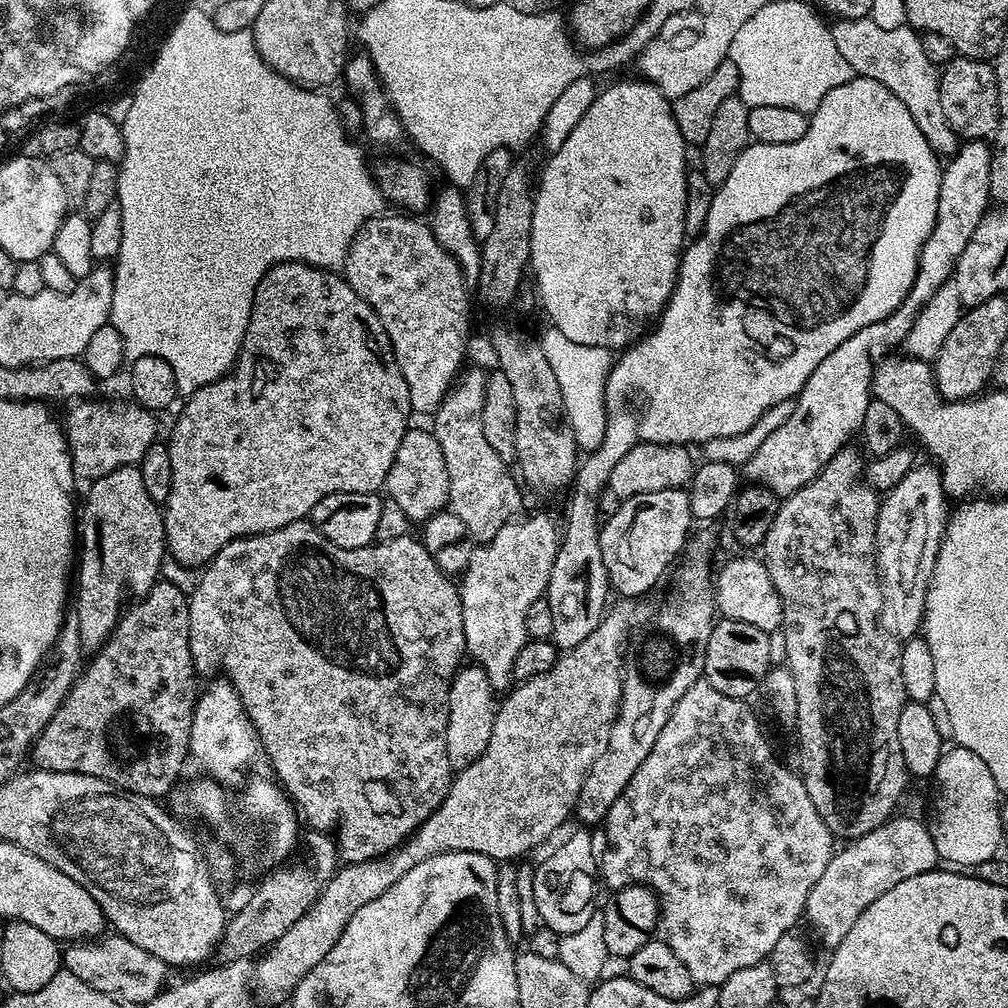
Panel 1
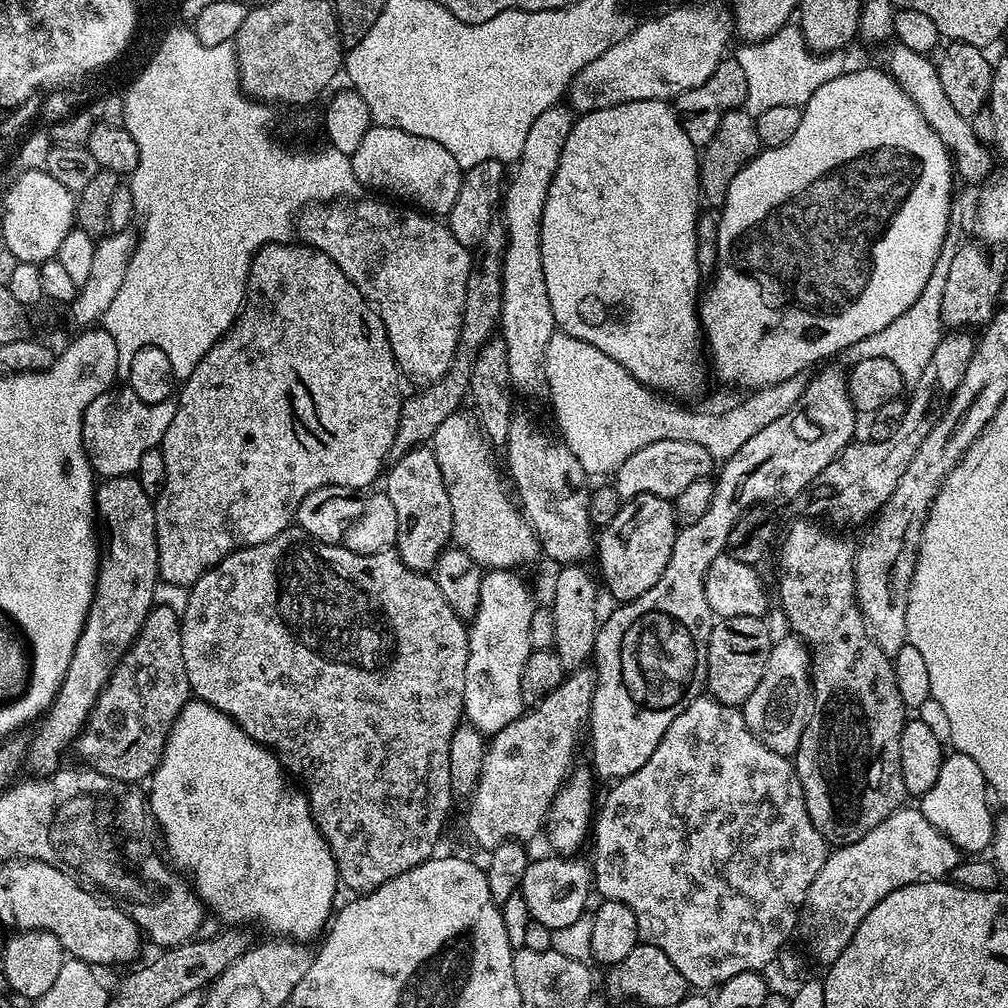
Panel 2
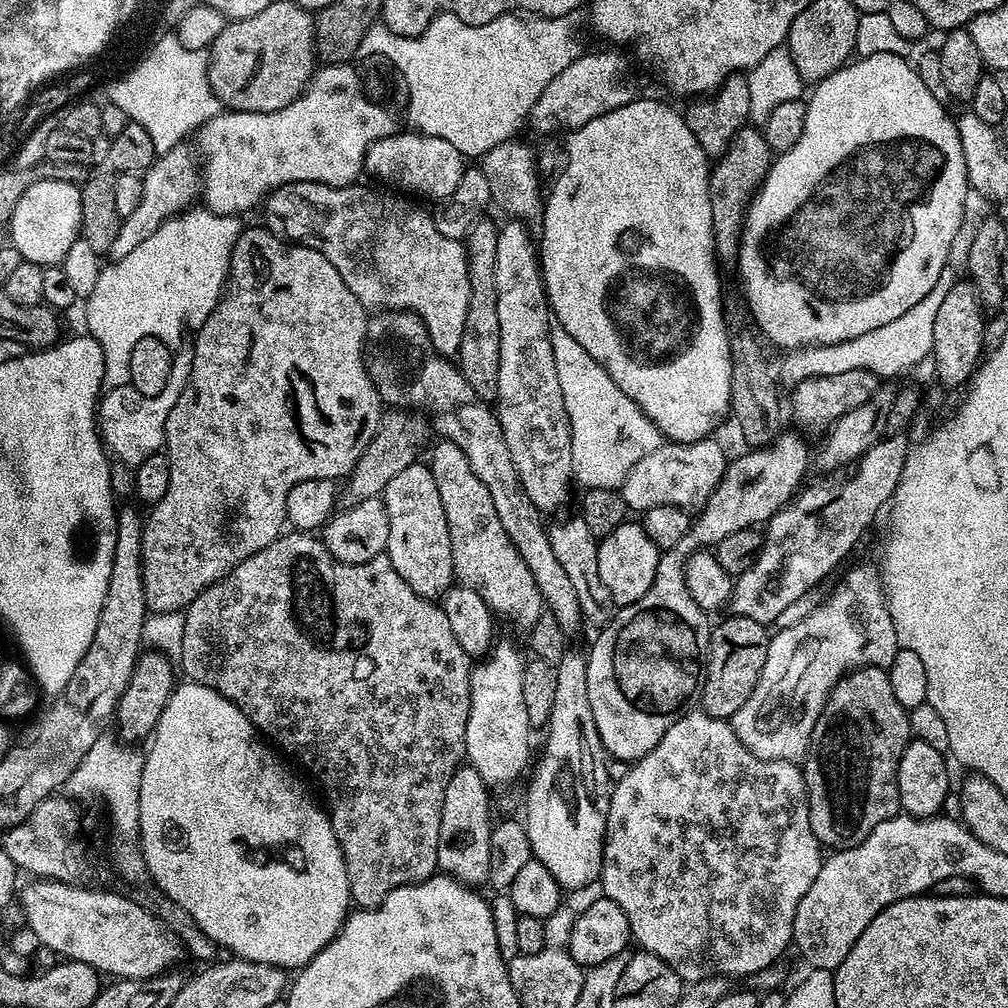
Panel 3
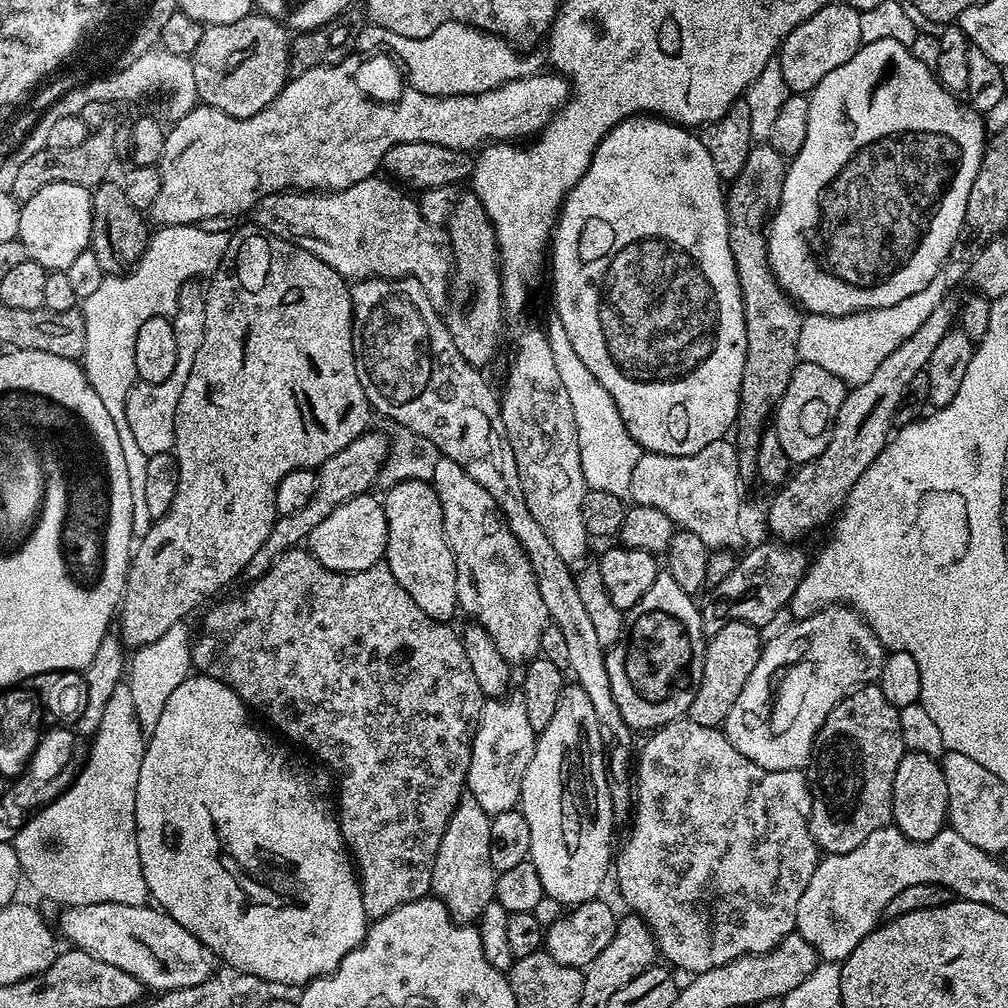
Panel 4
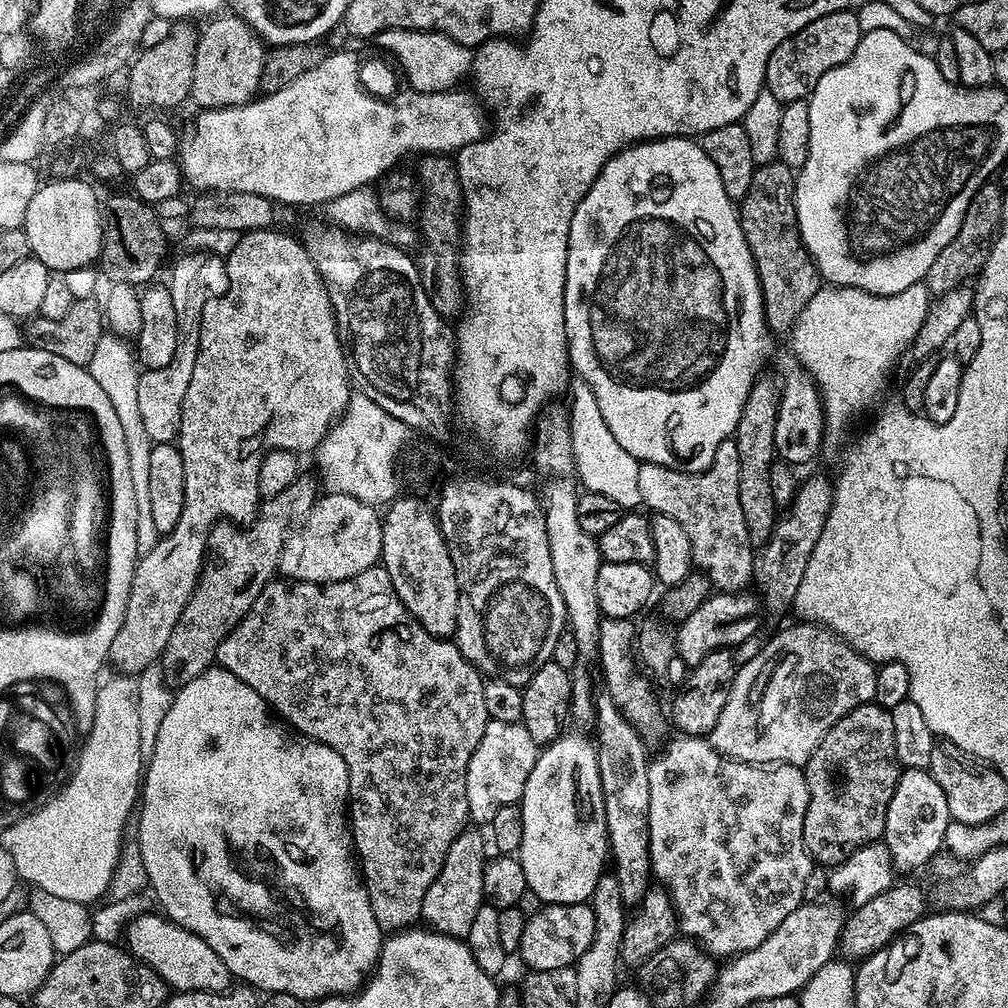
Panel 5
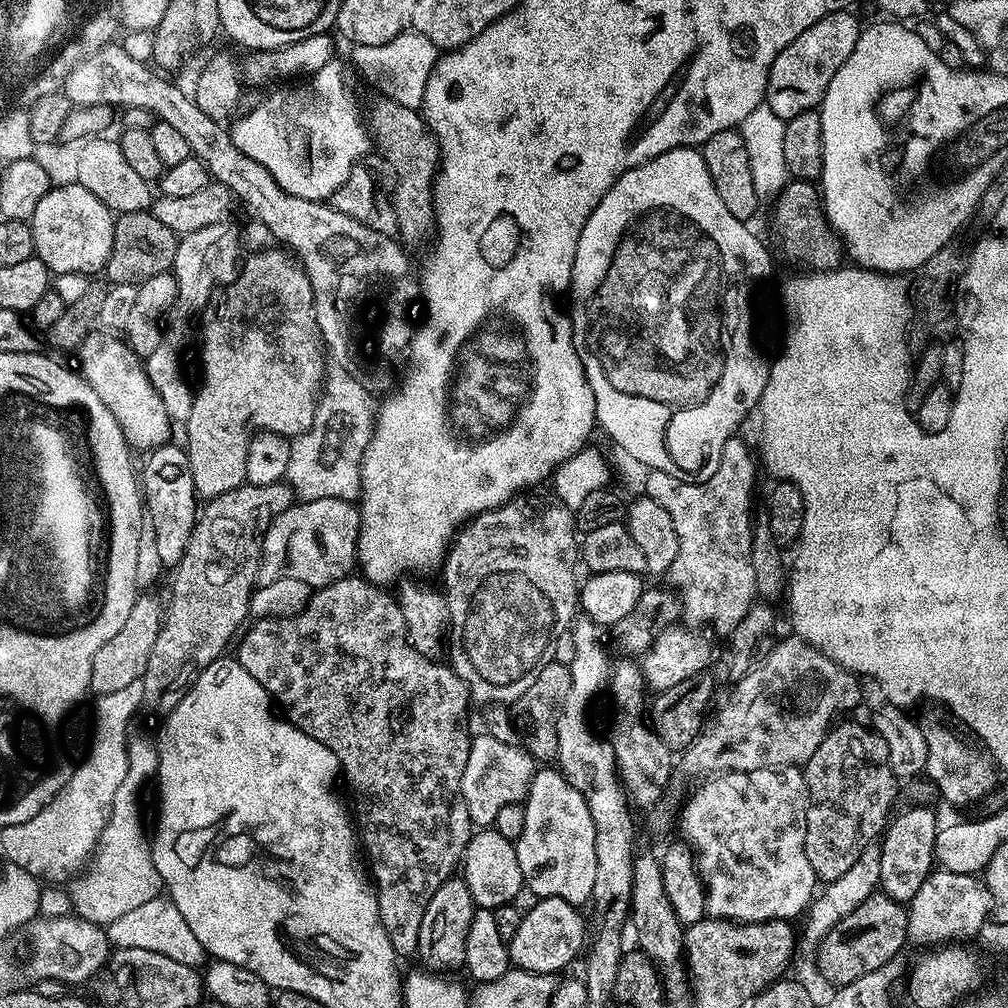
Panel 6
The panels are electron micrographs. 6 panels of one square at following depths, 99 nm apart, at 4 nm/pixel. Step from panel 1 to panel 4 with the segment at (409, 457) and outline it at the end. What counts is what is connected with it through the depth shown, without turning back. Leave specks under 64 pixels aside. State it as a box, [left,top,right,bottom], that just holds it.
[382,480,458,621]

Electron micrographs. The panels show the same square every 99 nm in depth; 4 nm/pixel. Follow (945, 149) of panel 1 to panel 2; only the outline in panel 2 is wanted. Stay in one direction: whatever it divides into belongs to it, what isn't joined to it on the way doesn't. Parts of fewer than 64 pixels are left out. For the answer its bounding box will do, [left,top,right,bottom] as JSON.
[886,43,992,186]

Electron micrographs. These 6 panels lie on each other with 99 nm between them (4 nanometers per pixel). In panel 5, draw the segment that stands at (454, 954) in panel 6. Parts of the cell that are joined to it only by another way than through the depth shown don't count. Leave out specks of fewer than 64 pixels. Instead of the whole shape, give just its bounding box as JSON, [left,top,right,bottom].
[420,830,486,938]

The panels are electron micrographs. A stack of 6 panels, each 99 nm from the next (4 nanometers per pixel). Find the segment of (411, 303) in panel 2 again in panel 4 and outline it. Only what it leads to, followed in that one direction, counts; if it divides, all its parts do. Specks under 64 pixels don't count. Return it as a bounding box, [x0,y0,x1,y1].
[255,175,454,309]

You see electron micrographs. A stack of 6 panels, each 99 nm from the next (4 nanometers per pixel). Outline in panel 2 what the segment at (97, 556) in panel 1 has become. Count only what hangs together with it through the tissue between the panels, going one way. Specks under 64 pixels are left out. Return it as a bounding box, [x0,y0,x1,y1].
[26,475,160,776]

